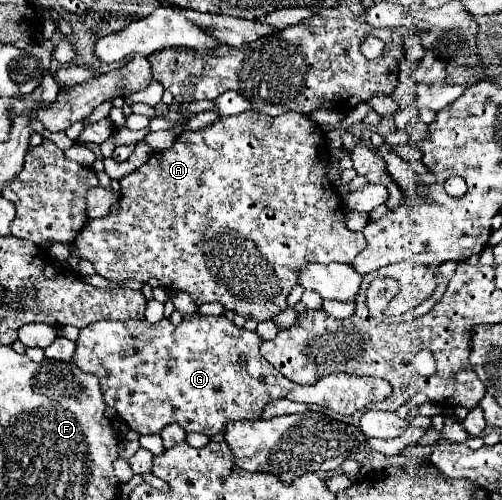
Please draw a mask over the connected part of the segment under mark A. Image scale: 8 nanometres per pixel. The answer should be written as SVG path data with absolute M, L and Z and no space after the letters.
M245 111L235 117L221 117L215 121L211 127L197 131L197 133L181 133L177 135L175 143L171 149L165 151L153 151L151 157L147 159L145 165L129 173L127 177L119 179L121 185L121 203L117 213L109 213L107 217L87 221L83 229L75 237L75 257L77 259L87 259L97 275L109 279L109 281L127 281L127 279L137 279L137 281L147 281L149 277L155 277L161 287L165 289L177 289L185 291L193 297L197 305L203 303L221 303L225 309L233 311L235 315L241 315L245 319L255 319L255 321L269 321L273 315L279 311L287 309L287 295L291 289L297 285L297 273L303 267L303 263L353 263L353 259L367 247L367 241L363 239L363 233L349 231L345 225L345 211L343 211L343 201L339 199L335 185L325 177L325 167L327 167L327 139L325 133L319 129L319 125L311 123L307 115L301 113L283 113L279 117L267 117L255 111Z

